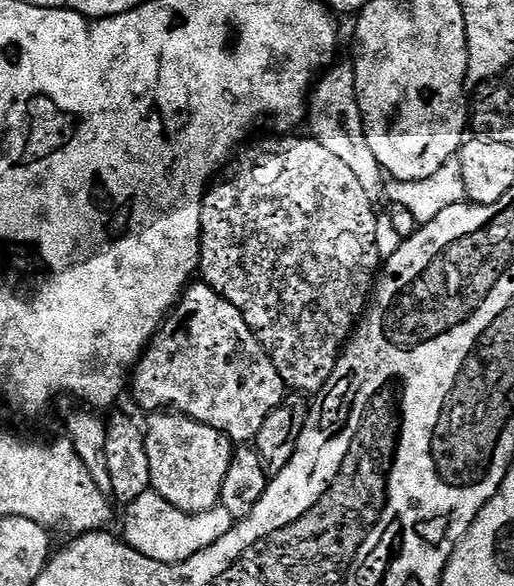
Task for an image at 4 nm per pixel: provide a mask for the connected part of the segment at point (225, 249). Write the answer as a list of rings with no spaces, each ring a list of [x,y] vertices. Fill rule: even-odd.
[[[291,135],[288,139],[259,139],[256,143],[250,143],[242,148],[243,152],[240,150],[226,164],[222,172],[223,180],[221,175],[218,181],[208,186],[207,193],[203,196],[199,221],[197,271],[202,282],[213,288],[221,297],[225,297],[225,301],[229,301],[229,305],[233,305],[239,310],[241,317],[245,317],[245,325],[249,325],[249,329],[255,332],[257,341],[263,347],[263,352],[273,361],[281,381],[288,388],[296,387],[311,397],[321,390],[325,381],[329,381],[349,336],[356,330],[357,320],[368,306],[369,296],[372,294],[373,284],[381,267],[379,227],[375,224],[375,211],[371,208],[372,196],[361,185],[361,181],[357,181],[353,169],[349,169],[349,165],[345,165],[341,157],[329,153],[329,149],[325,149],[325,145],[321,145],[315,139],[310,137],[298,139],[297,136]]]

